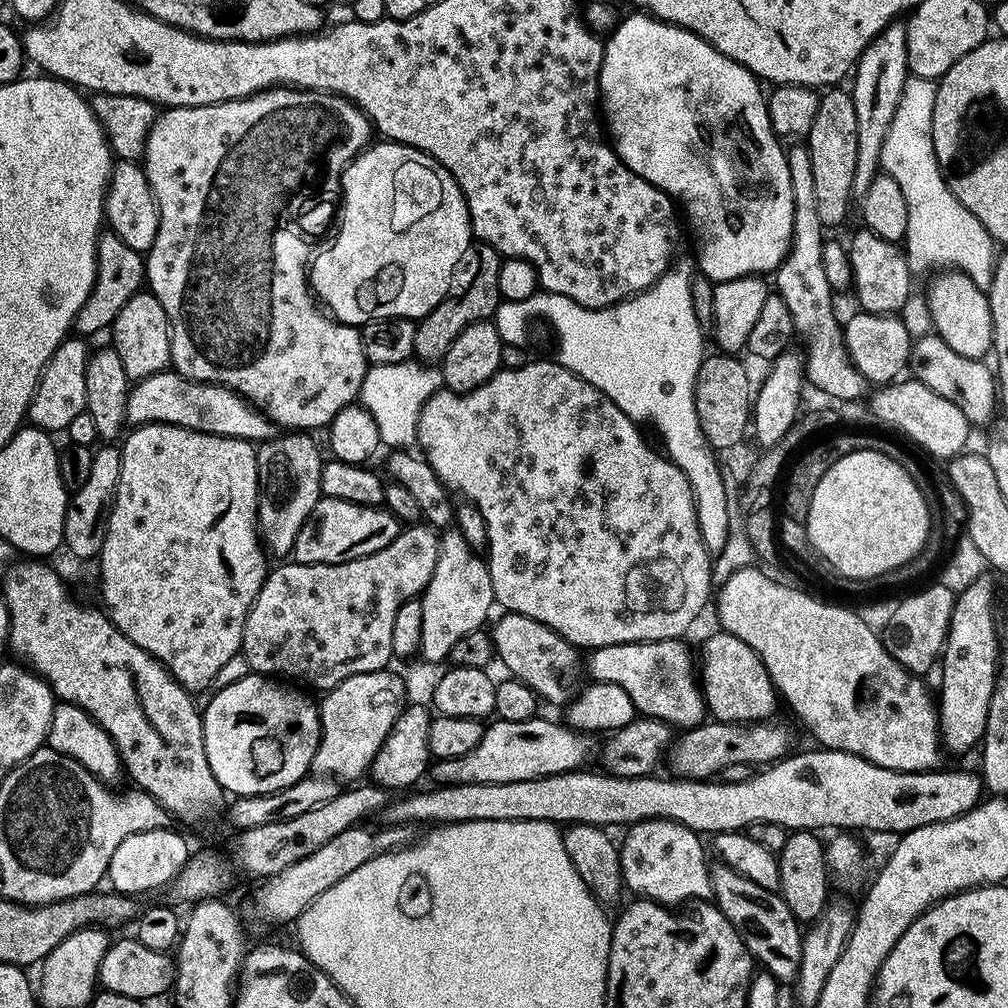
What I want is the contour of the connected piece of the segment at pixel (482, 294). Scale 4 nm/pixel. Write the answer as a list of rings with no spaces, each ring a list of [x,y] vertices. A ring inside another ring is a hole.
[[[473,242],[466,246],[466,254],[458,258],[458,266],[454,266],[454,274],[450,274],[450,286],[446,286],[446,294],[434,310],[420,317],[414,334],[414,353],[421,361],[440,362],[450,350],[454,338],[466,326],[479,320],[486,320],[496,315],[496,306],[502,297],[498,290],[498,274],[502,257],[494,250],[494,246]]]

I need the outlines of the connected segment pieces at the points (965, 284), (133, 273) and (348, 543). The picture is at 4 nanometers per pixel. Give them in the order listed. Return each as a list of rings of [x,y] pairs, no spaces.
[[[944,270],[939,274],[931,277],[932,285],[928,288],[928,312],[932,315],[932,324],[935,335],[942,338],[942,342],[946,342],[946,346],[950,346],[950,350],[954,350],[958,354],[962,354],[971,360],[978,360],[993,351],[992,346],[992,311],[988,305],[988,298],[985,289],[978,287],[970,277],[964,275],[963,272],[955,270]]]
[[[104,230],[100,233],[100,241],[96,243],[96,281],[90,290],[90,294],[86,298],[86,302],[82,302],[82,306],[76,315],[76,323],[74,332],[77,337],[89,338],[95,332],[111,329],[112,323],[118,318],[118,314],[122,310],[122,306],[126,306],[126,302],[130,302],[130,298],[134,298],[134,294],[141,291],[146,284],[146,260],[138,250],[134,250],[130,246],[126,246],[126,242],[115,232]]]
[[[326,496],[317,502],[302,530],[298,530],[290,556],[298,564],[350,562],[374,554],[374,550],[382,550],[382,546],[390,546],[401,530],[400,521],[387,507],[355,504]]]

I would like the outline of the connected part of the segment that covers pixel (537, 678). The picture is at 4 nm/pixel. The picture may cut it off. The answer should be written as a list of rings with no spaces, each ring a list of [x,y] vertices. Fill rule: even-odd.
[[[505,611],[503,615],[504,617],[493,628],[490,628],[492,645],[496,648],[498,660],[501,660],[512,671],[509,673],[513,677],[531,688],[541,701],[558,699],[560,696],[560,647],[562,647],[560,635],[550,630],[550,626],[542,622],[534,622],[534,618],[526,618],[526,614]]]

